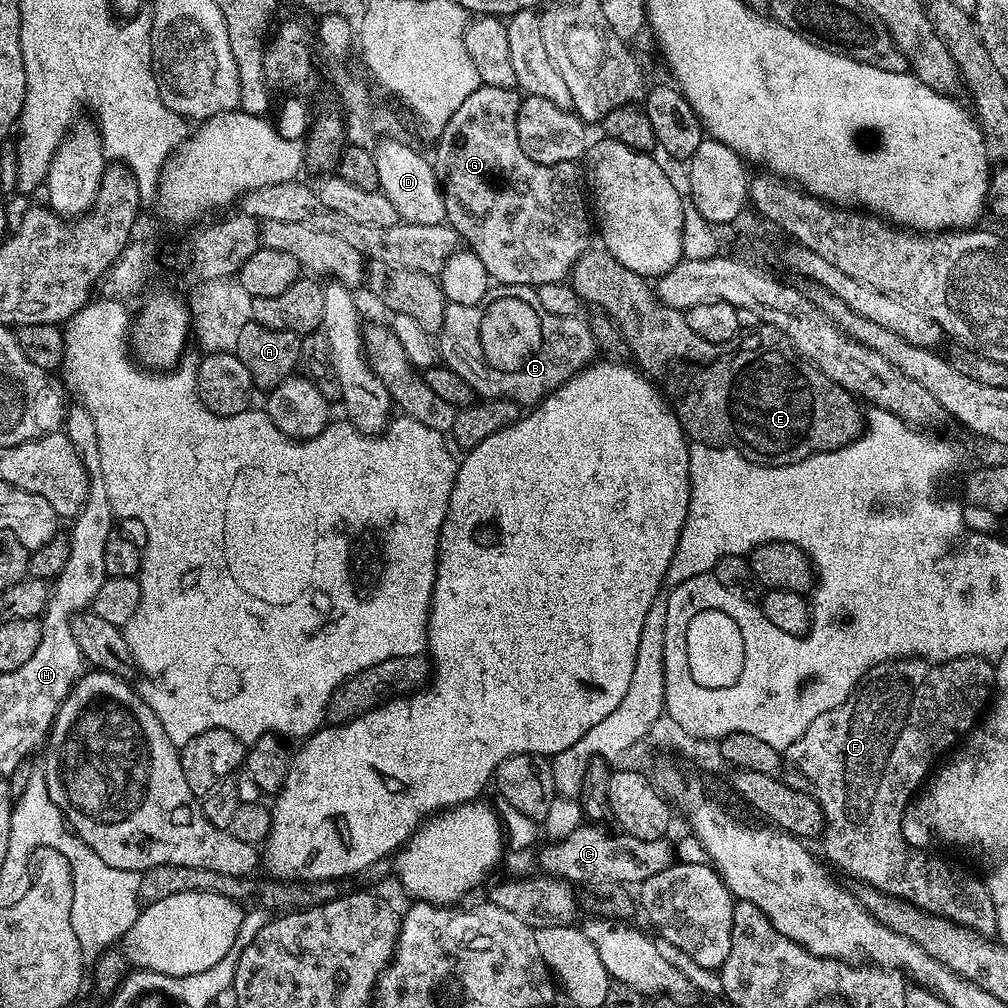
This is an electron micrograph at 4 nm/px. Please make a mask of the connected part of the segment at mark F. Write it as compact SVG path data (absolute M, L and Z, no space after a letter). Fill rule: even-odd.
M963 656L957 660L946 660L943 662L933 662L931 660L922 660L919 658L888 660L884 664L879 664L871 668L870 671L860 679L859 684L857 684L852 693L848 695L846 702L842 702L838 707L834 710L830 710L826 714L818 714L818 718L814 718L814 722L810 722L810 726L806 726L802 738L798 738L798 742L794 742L789 748L783 749L782 752L787 767L789 764L789 766L804 779L804 781L802 781L803 787L820 801L820 809L824 811L822 841L824 840L825 857L823 856L823 859L827 861L833 869L836 867L838 871L845 872L850 879L861 880L859 882L861 885L869 888L876 888L878 891L887 894L887 896L896 896L899 900L905 900L907 904L914 905L915 908L921 908L923 912L930 912L933 916L941 916L947 920L952 920L955 924L960 924L964 928L969 928L972 932L976 933L977 936L983 936L985 938L996 936L994 902L990 898L990 890L987 884L984 883L979 875L971 876L970 873L963 872L962 869L955 868L954 865L947 864L946 861L939 860L936 856L931 856L931 851L923 848L913 848L912 845L906 842L904 831L902 830L902 822L904 821L904 812L907 810L910 801L917 795L921 785L929 779L930 773L933 771L937 761L939 761L957 741L967 737L968 733L971 732L973 728L977 727L982 713L989 707L990 697L993 695L993 692L994 668L993 665L982 656Z

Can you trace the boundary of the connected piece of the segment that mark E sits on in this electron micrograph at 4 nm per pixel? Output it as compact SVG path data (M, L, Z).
M589 247L582 258L578 258L570 273L570 283L585 305L593 304L606 315L612 316L608 318L618 329L618 336L620 332L621 338L632 351L631 359L645 373L656 372L655 379L663 395L680 419L685 433L693 441L733 448L750 462L777 468L819 452L840 448L860 435L862 412L860 416L857 399L845 388L826 378L822 370L818 370L799 354L787 356L776 348L748 348L736 356L737 345L731 343L719 349L720 356L704 364L706 345L702 338L698 338L698 334L694 334L694 330L690 330L684 321L684 312L657 300L653 289L649 285L647 288L644 285L647 283L638 274L634 274L634 270L626 270L626 266L622 266L622 262L618 262L603 247Z

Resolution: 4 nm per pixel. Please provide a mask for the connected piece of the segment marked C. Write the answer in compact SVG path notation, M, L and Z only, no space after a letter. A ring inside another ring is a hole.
M581 826L566 838L545 843L540 852L540 864L544 867L541 869L549 876L558 876L569 882L609 880L625 886L638 886L674 862L674 848L667 839L643 840L604 831L608 830L600 826Z

